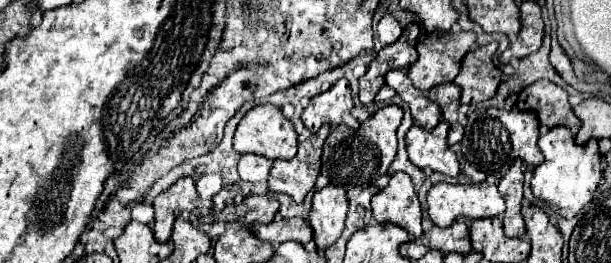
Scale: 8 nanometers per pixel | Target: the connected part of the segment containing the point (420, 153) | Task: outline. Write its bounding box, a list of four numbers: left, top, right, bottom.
[407,120,459,176]

